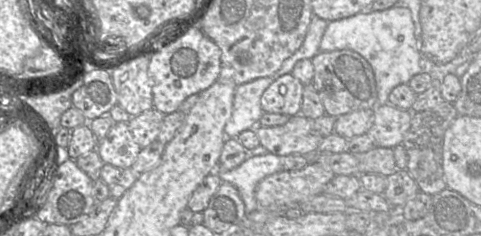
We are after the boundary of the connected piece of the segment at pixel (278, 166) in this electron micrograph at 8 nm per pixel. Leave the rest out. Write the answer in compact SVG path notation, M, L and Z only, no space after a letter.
M268 152L247 158L239 166L230 169L215 170L222 181L232 183L239 191L244 204L246 214L259 208L255 197L257 184L266 176L284 171L284 156Z

